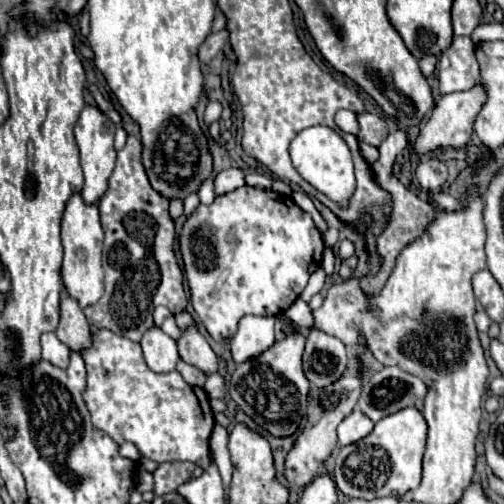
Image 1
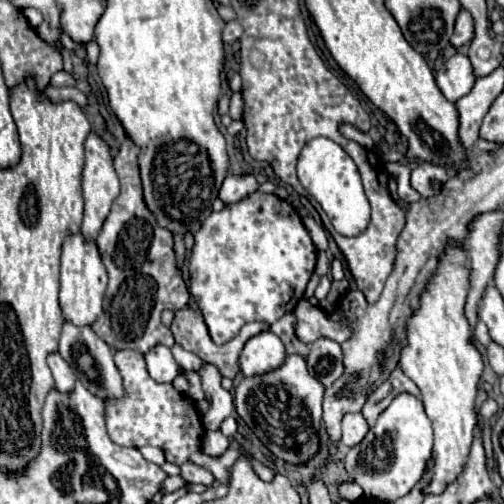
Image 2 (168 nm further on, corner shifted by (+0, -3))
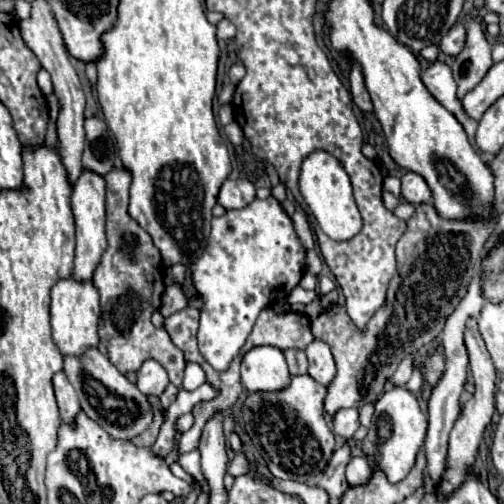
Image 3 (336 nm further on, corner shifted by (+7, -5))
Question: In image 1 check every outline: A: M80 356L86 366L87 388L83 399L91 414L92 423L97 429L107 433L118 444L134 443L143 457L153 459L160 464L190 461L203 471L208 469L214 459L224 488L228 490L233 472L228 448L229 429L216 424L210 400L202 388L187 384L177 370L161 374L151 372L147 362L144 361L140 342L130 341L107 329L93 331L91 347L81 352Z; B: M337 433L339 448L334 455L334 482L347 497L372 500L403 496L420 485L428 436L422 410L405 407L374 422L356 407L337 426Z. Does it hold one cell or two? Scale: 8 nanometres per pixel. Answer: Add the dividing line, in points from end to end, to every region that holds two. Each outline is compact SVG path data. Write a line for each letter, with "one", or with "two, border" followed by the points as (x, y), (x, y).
A: two, border (216, 424), (211, 430), (209, 437), (209, 451), (213, 458)
B: two, border (374, 422), (371, 430), (364, 437), (339, 447)

